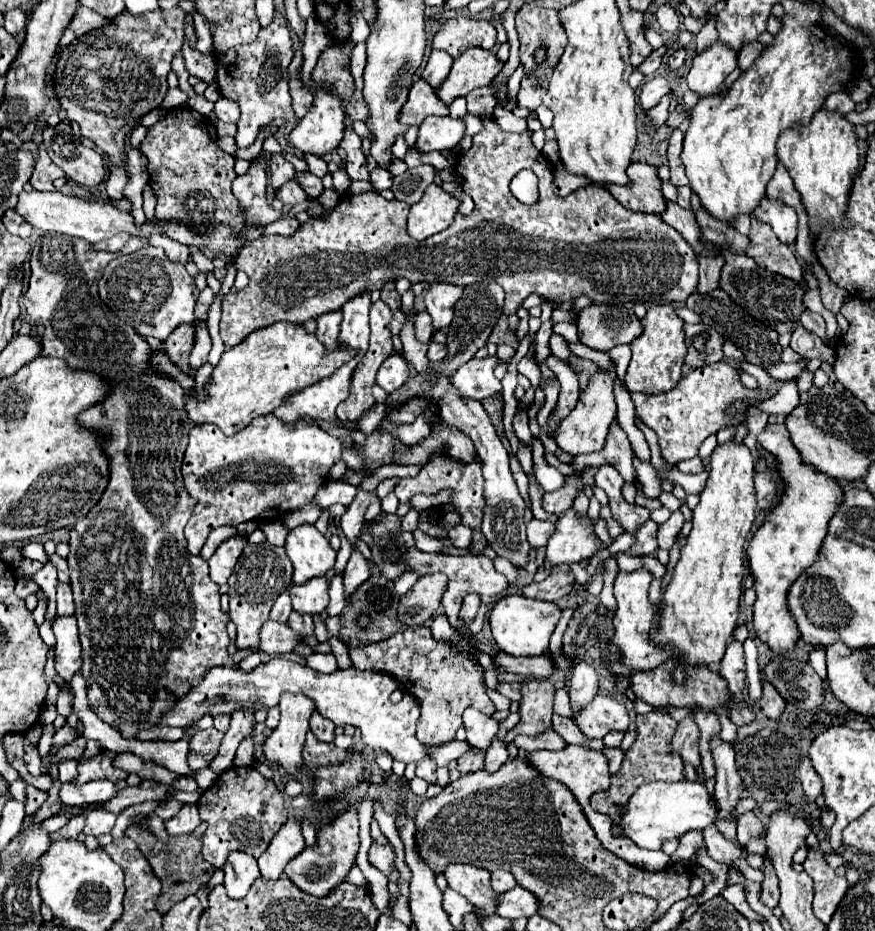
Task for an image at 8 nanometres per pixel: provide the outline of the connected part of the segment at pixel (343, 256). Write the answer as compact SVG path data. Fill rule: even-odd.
M487 117L485 119L485 129L477 135L473 135L473 147L459 155L459 159L455 161L455 173L457 177L461 179L459 185L463 187L463 191L475 201L475 209L473 213L469 215L463 215L463 213L457 213L453 225L449 225L449 229L445 229L445 233L437 233L437 237L429 237L425 241L415 241L413 237L409 237L409 233L405 231L405 225L407 225L407 211L409 211L409 205L405 205L403 201L387 201L385 197L381 197L379 193L375 191L369 191L369 193L363 193L363 195L345 195L341 197L341 201L337 203L337 207L325 215L325 217L311 217L307 223L301 223L299 229L295 231L295 235L289 235L289 237L283 237L283 235L271 235L271 237L259 237L251 243L247 243L239 255L237 255L237 269L239 271L245 271L247 277L249 277L249 285L241 291L237 291L235 295L227 295L223 299L223 315L221 315L221 339L225 345L233 347L237 345L241 339L245 339L245 335L249 335L251 331L255 329L263 329L263 327L269 327L277 321L289 321L289 323L297 323L297 325L303 325L305 321L309 319L319 319L323 313L331 313L331 311L339 311L349 299L365 293L365 291L375 291L375 289L381 289L389 279L399 279L399 277L405 277L409 279L411 283L419 283L419 281L425 281L425 283L451 283L451 285L459 285L459 287L467 287L467 285L473 285L473 283L479 283L479 281L495 281L499 283L507 297L505 297L505 305L503 305L503 315L515 315L517 309L521 307L521 303L529 297L529 295L539 295L547 301L557 301L557 303L563 303L563 301L573 301L581 295L589 297L593 303L597 305L603 305L603 303L647 303L647 301L685 301L695 289L697 289L697 255L695 251L691 249L691 245L675 231L675 229L669 229L669 225L665 225L665 221L661 221L659 215L647 215L647 213L635 213L635 211L629 211L625 209L619 201L615 201L615 197L601 185L587 185L587 187L581 187L579 191L573 191L569 193L567 197L557 197L553 193L553 165L543 157L541 151L537 151L531 143L531 135L529 133L505 133L499 129L499 125ZM521 169L531 169L537 177L539 177L539 201L533 203L533 205L525 205L525 203L519 203L513 193L509 191L509 183L511 179L517 175L517 171Z

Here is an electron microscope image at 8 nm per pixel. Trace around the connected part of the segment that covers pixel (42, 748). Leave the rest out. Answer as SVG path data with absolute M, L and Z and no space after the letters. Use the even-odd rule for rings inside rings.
M45 725L45 733L41 737L41 741L37 743L37 749L39 749L39 755L41 759L45 759L49 755L49 749L51 749L51 737L53 737L53 727L51 725Z

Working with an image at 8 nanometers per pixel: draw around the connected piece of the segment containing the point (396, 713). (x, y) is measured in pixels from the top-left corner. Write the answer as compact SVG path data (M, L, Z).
M275 657L267 663L261 663L255 671L243 673L241 669L229 669L229 667L217 667L211 669L205 675L205 681L197 685L197 689L191 689L177 705L165 713L163 725L169 727L187 727L193 721L199 721L205 713L219 715L227 713L231 715L237 711L237 707L249 707L249 709L261 709L263 705L273 707L279 703L281 693L301 693L315 701L317 711L323 717L329 717L335 725L355 725L361 731L361 739L367 747L375 751L387 751L395 761L403 763L419 763L421 759L429 757L437 767L445 767L451 761L457 761L467 751L473 751L475 747L469 745L469 741L447 741L441 745L423 745L416 735L416 726L420 717L420 706L417 699L405 691L403 699L399 703L391 703L389 695L399 687L399 683L389 677L387 673L375 673L375 671L359 671L355 667L339 669L335 673L323 675L319 671L313 671L311 667L299 665L287 657Z

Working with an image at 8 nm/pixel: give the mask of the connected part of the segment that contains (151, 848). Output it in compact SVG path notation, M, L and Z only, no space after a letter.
M133 825L127 827L127 833L125 833L125 835L131 837L131 839L139 845L141 853L143 853L143 855L147 857L147 861L151 863L155 877L157 877L157 879L161 881L161 885L163 885L163 891L161 891L161 895L159 895L159 899L157 899L157 909L159 909L161 913L169 911L169 909L171 909L175 903L179 903L181 899L193 895L203 883L207 883L207 881L211 879L211 875L213 875L213 871L215 871L215 867L209 865L209 863L201 857L201 853L199 853L199 851L201 851L201 839L195 837L195 835L189 835L189 837L171 837L169 843L161 843L153 833L149 833L149 831L141 829L141 827L133 827Z

